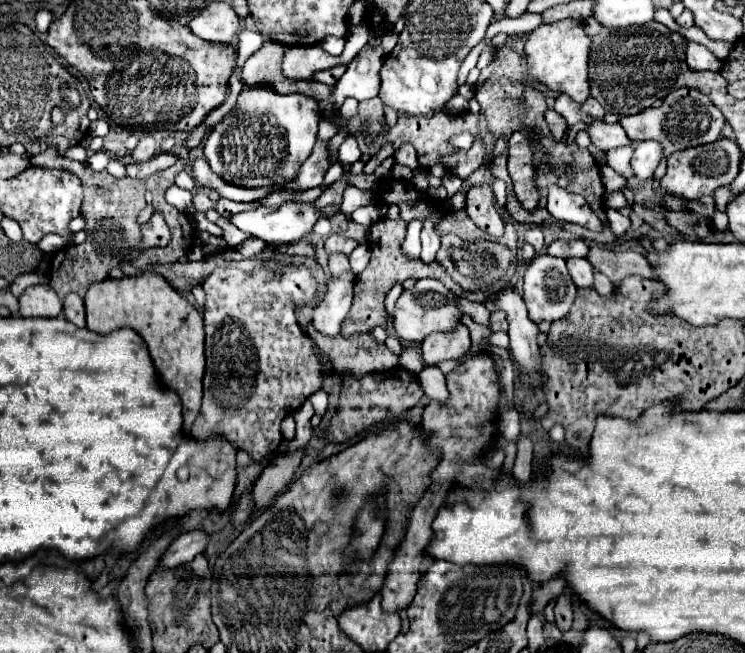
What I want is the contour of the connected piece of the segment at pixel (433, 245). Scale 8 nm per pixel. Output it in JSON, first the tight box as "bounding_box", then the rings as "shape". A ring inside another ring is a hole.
{"bounding_box":[420,208,443,264],"shape":[[[436,208],[435,213],[423,224],[422,234],[420,234],[420,240],[422,240],[422,254],[420,254],[420,258],[424,262],[428,262],[428,264],[436,260],[436,252],[440,250],[440,236],[436,234],[434,227],[443,218],[443,215],[443,209]]]}

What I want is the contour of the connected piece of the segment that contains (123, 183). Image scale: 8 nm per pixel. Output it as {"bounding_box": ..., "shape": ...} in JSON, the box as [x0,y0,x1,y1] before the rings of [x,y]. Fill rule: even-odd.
{"bounding_box":[30,148,148,298],"shape":[[[50,148],[33,157],[30,160],[31,165],[74,172],[80,176],[82,184],[86,186],[86,200],[82,202],[82,216],[86,218],[88,238],[84,244],[66,248],[62,252],[64,260],[50,272],[50,278],[52,278],[50,286],[58,292],[60,298],[64,298],[70,292],[84,296],[92,282],[100,282],[108,278],[110,268],[118,268],[124,258],[128,260],[130,256],[138,252],[140,224],[136,222],[136,216],[148,204],[144,198],[144,192],[148,190],[148,182],[132,180],[132,178],[114,178],[108,172],[94,172],[88,164],[66,160],[64,156],[58,156],[57,152],[51,151]],[[96,188],[110,190],[110,196],[98,196]]]}

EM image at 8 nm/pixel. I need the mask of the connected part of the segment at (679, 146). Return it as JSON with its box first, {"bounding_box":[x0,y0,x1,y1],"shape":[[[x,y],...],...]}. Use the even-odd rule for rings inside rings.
{"bounding_box":[618,88,726,156],"shape":[[[678,88],[676,92],[672,92],[672,98],[670,96],[664,98],[660,108],[646,108],[634,116],[622,116],[618,122],[622,124],[622,128],[626,130],[626,134],[632,142],[658,140],[658,144],[662,144],[664,154],[670,156],[678,150],[686,150],[692,146],[700,146],[700,144],[718,140],[726,120],[722,116],[722,112],[710,102],[710,98],[706,98],[700,90]]]}

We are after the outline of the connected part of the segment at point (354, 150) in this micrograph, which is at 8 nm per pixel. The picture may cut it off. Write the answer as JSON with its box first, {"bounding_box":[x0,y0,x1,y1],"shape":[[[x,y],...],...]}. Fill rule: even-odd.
{"bounding_box":[338,134,362,164],"shape":[[[350,134],[350,136],[344,140],[344,144],[340,146],[338,158],[340,158],[342,164],[354,164],[356,160],[360,160],[360,156],[362,156],[362,152],[360,152],[360,148],[358,148],[358,142],[356,142],[356,138]]]}

